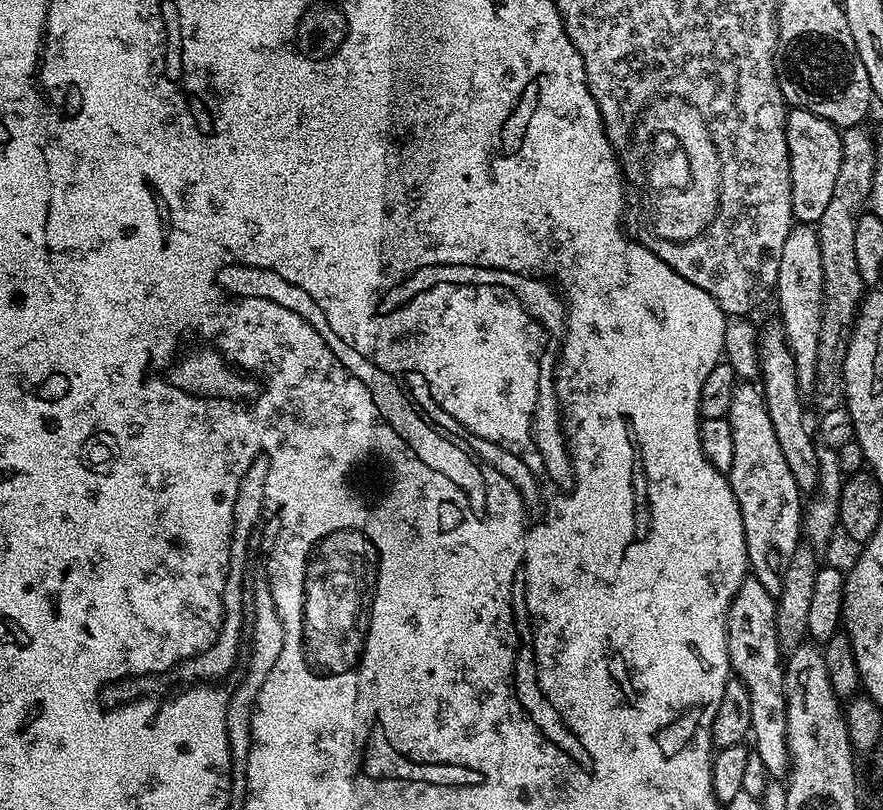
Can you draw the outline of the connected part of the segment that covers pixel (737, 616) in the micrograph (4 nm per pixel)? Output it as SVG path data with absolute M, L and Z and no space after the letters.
M745 578L728 607L728 667L750 694L751 743L769 777L780 782L791 768L786 734L785 657L780 650L776 629L776 597L762 587L762 582Z

